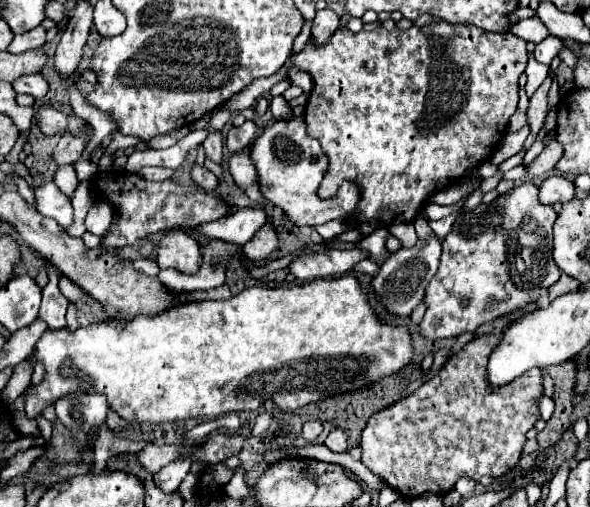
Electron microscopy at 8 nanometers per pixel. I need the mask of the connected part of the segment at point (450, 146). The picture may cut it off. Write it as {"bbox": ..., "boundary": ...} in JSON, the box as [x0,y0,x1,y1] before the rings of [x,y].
{"bbox":[218,23,528,227],"boundary":[[[440,23],[440,27],[436,27],[436,33],[424,33],[422,29],[418,27],[410,27],[406,31],[402,29],[392,29],[392,31],[386,31],[384,27],[378,27],[374,31],[360,31],[360,33],[352,33],[348,29],[338,29],[324,45],[314,45],[312,39],[308,39],[306,47],[298,53],[292,55],[292,59],[288,61],[290,65],[284,65],[270,77],[264,77],[252,81],[244,91],[236,93],[230,101],[226,101],[224,105],[218,107],[218,111],[230,111],[230,113],[240,113],[248,107],[254,105],[254,101],[264,95],[266,91],[270,91],[276,83],[280,83],[288,77],[287,69],[294,65],[296,69],[300,71],[306,71],[312,75],[314,79],[314,89],[310,93],[310,99],[308,99],[308,105],[304,109],[304,121],[308,125],[308,135],[318,139],[320,145],[322,145],[322,151],[328,155],[328,161],[330,161],[330,167],[324,175],[324,181],[318,189],[318,197],[320,199],[328,199],[328,197],[334,197],[336,191],[340,189],[340,185],[344,181],[348,183],[354,183],[358,185],[360,189],[360,201],[358,201],[358,209],[354,209],[354,213],[350,215],[350,221],[356,221],[356,223],[368,223],[368,221],[374,221],[378,227],[392,227],[392,225],[400,225],[400,223],[414,223],[420,215],[420,211],[424,209],[424,205],[428,203],[428,199],[440,191],[438,187],[446,187],[448,181],[440,183],[440,177],[446,177],[450,179],[450,183],[456,179],[462,179],[466,173],[474,173],[478,169],[480,163],[484,163],[486,159],[492,157],[494,149],[498,149],[498,143],[502,141],[504,133],[506,133],[506,127],[508,127],[508,121],[510,117],[514,115],[516,107],[518,107],[518,79],[520,75],[524,73],[526,69],[526,61],[528,61],[528,51],[526,51],[526,41],[512,35],[512,33],[492,33],[492,31],[486,31],[486,29],[478,29],[476,25],[452,25],[452,23]]]}

